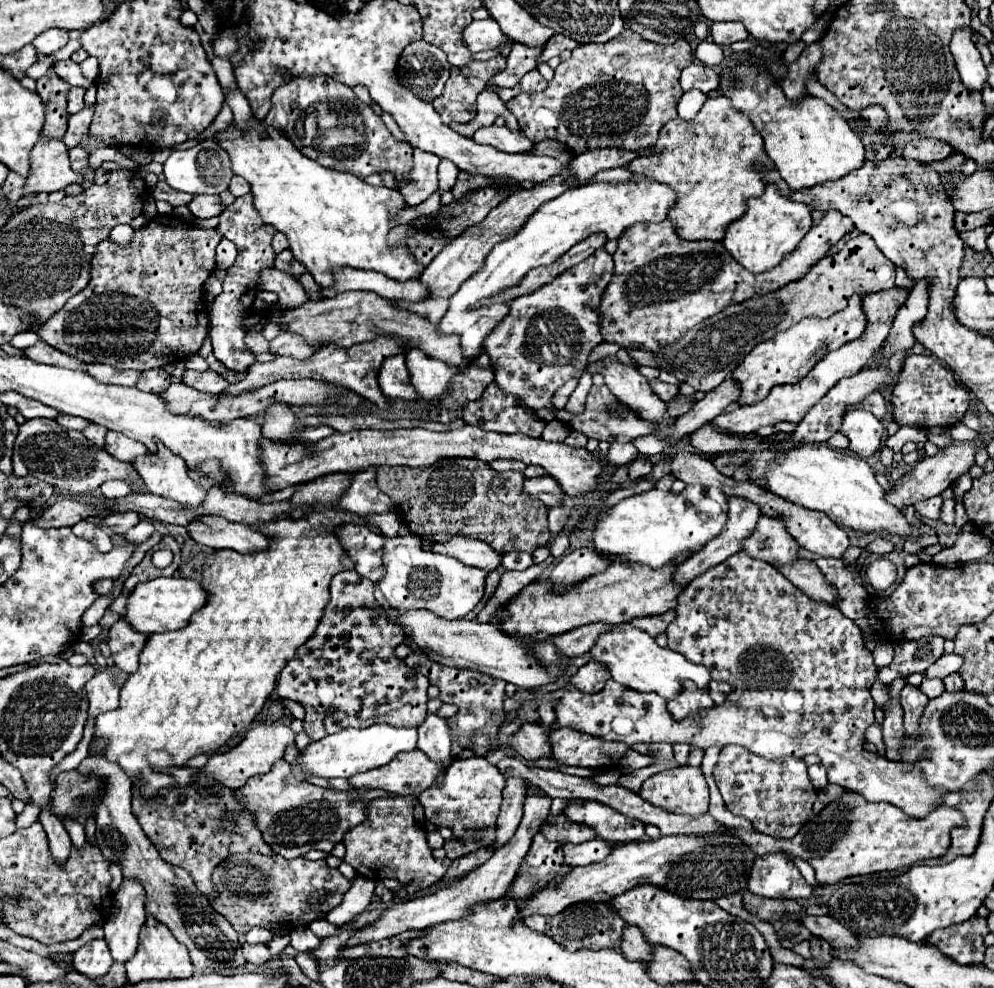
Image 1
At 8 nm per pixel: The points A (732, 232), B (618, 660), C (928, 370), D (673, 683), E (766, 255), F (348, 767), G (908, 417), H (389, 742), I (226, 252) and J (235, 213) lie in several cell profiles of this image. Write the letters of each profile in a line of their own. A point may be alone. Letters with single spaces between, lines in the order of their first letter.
A E
B D
C G
F H
I
J

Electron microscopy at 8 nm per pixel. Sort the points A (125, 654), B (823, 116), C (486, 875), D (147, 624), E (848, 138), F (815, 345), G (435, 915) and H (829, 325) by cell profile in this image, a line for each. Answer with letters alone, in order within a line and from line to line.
A
B E
C G
D
F H

